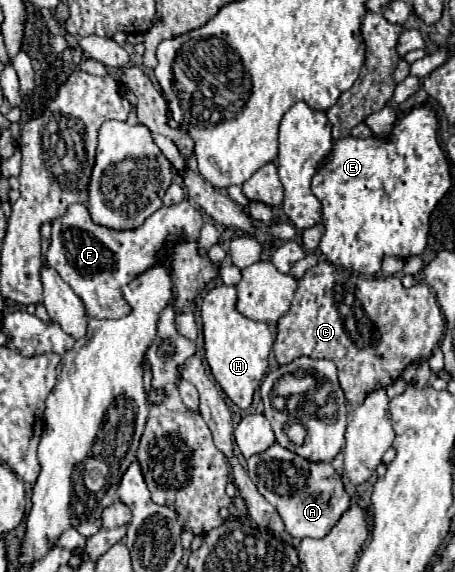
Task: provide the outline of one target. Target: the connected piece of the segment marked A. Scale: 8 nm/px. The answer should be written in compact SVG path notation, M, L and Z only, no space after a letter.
M274 443L264 453L252 455L248 459L248 475L256 483L258 491L266 497L270 505L276 507L284 519L286 531L294 539L304 537L324 537L338 523L342 513L350 507L350 495L344 489L342 477L326 463L310 463L296 453Z

